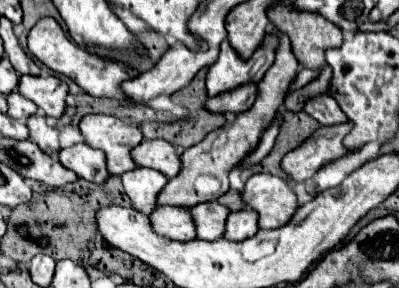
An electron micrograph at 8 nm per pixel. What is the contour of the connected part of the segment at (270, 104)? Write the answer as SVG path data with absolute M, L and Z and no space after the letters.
M269 26L269 30L273 30L279 38L281 44L277 48L277 56L273 66L267 70L265 78L259 82L259 94L255 104L247 110L237 114L235 124L225 124L213 132L209 132L199 144L187 148L181 154L181 170L175 178L171 178L165 188L159 192L157 196L157 206L179 206L179 208L189 208L195 206L199 202L211 202L217 200L221 194L225 194L229 190L229 180L227 174L239 166L239 162L247 156L247 152L251 152L261 136L261 130L275 118L277 110L281 108L285 94L289 90L289 84L293 82L297 70L299 70L299 62L295 60L293 52L291 52L291 44L287 40L287 36L283 36L275 26Z

